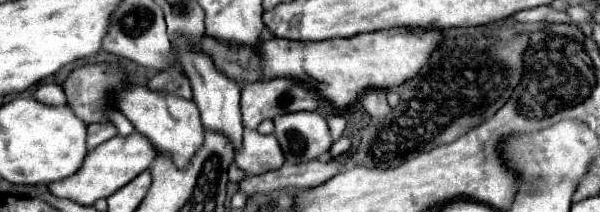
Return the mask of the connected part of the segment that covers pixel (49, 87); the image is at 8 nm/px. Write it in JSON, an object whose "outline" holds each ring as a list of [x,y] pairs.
{"outline":[[[41,84],[33,96],[35,96],[35,100],[39,100],[47,106],[63,106],[65,104],[65,94],[59,84]]]}

